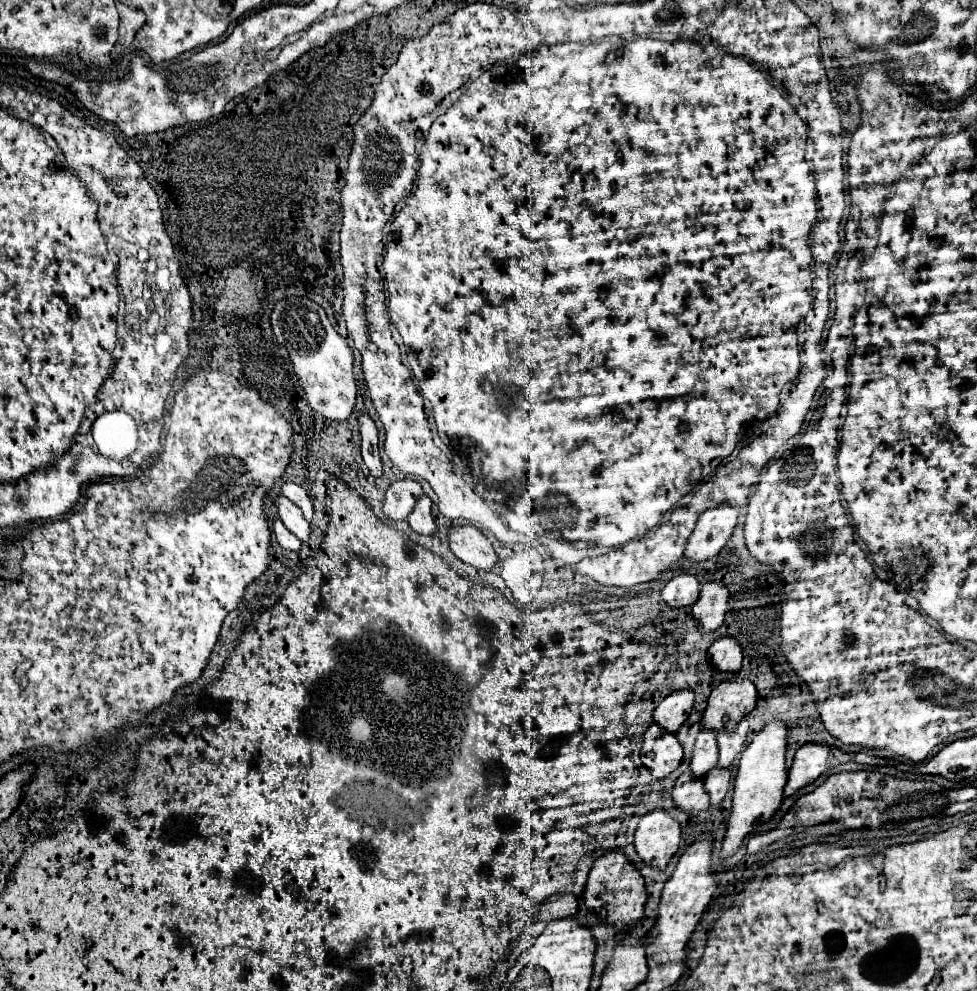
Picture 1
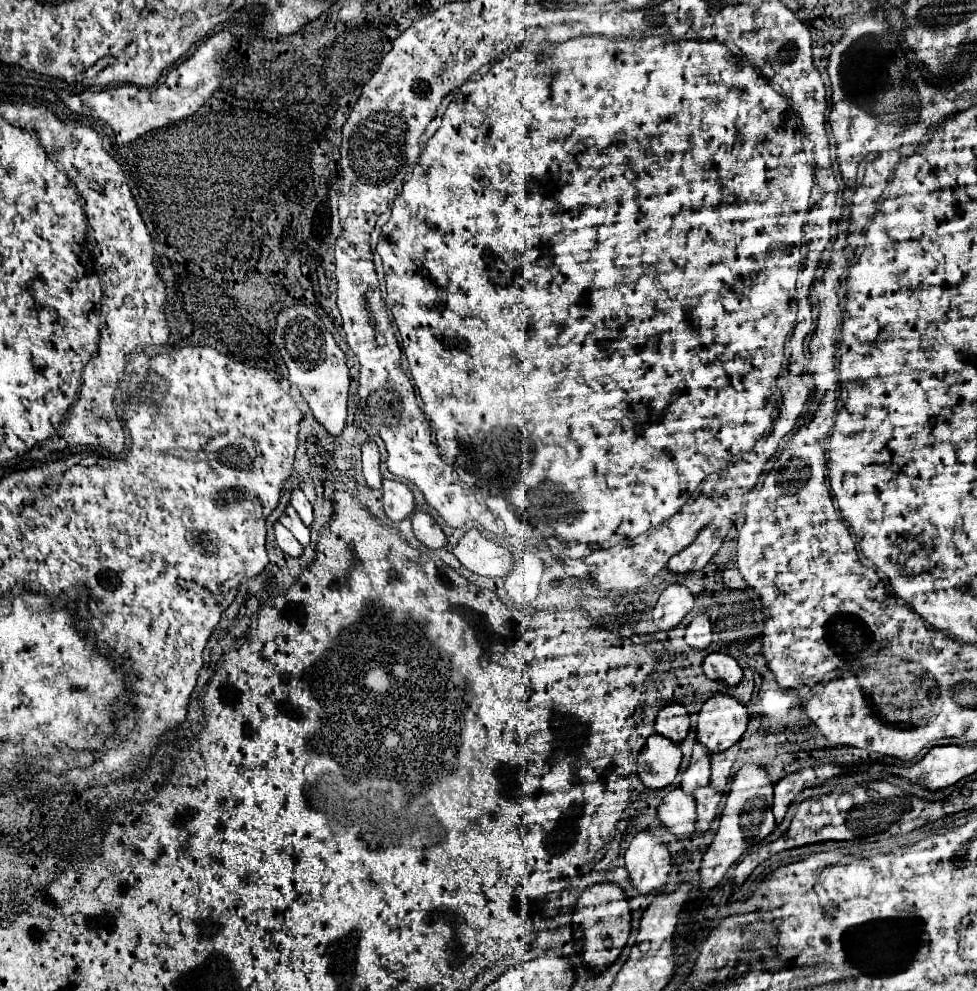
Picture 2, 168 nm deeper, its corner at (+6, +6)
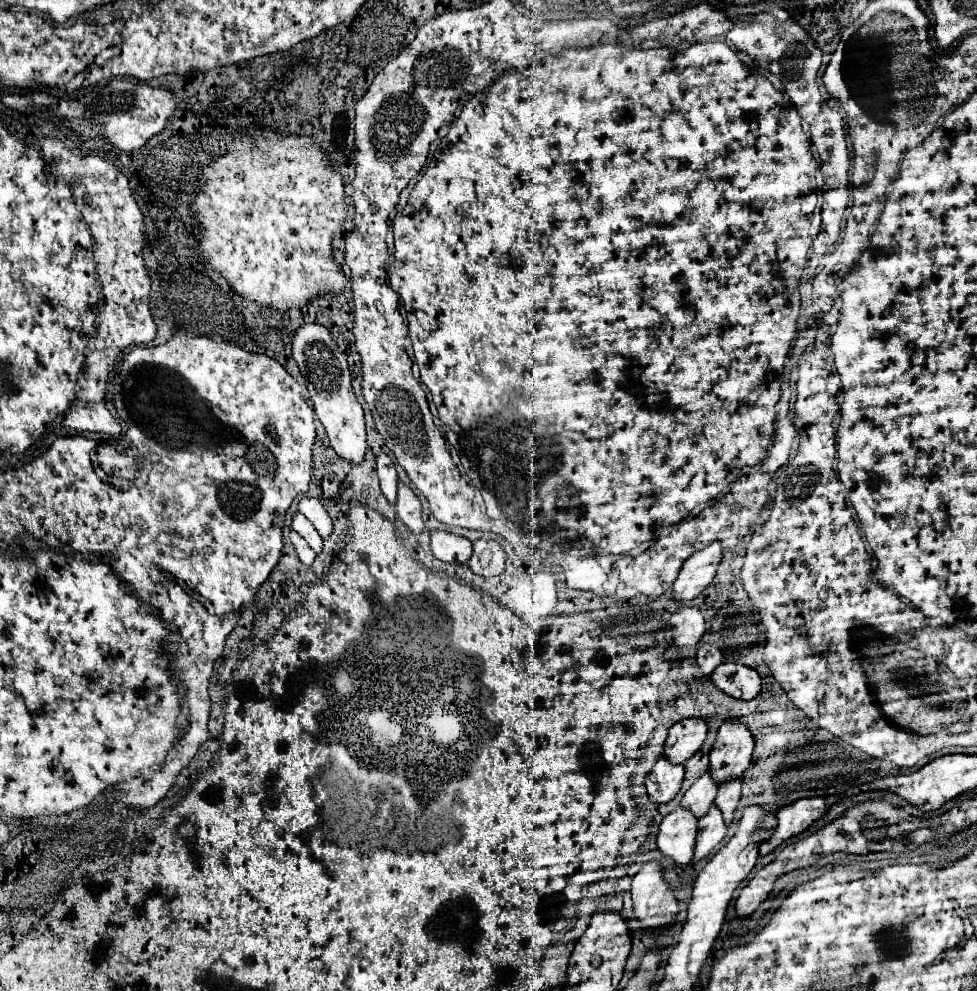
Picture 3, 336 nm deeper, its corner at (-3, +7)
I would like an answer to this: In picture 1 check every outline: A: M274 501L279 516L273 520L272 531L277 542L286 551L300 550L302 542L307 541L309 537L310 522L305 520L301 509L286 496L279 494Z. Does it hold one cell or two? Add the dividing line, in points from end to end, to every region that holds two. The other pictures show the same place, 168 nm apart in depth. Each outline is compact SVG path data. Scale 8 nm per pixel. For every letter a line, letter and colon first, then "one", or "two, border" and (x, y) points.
A: two, border (278, 519), (290, 531), (302, 541)

